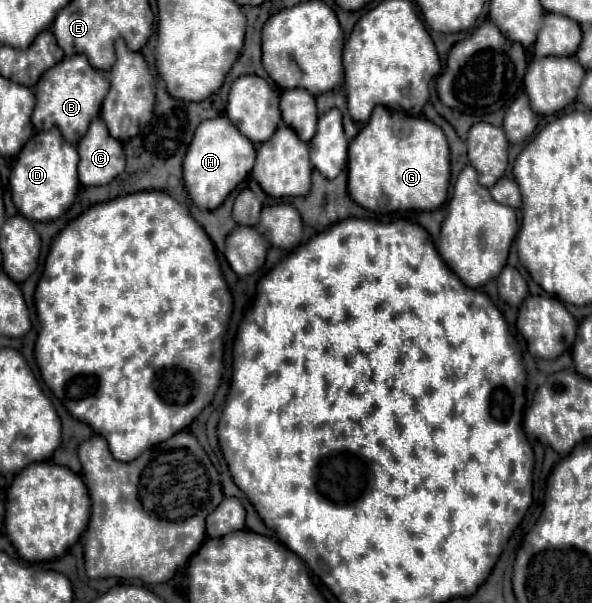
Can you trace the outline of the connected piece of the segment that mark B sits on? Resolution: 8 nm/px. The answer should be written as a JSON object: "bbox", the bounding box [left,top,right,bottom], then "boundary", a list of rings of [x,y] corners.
{"bbox":[32,54,108,144],"boundary":[[[74,54],[52,66],[48,72],[42,74],[36,86],[36,108],[32,114],[32,124],[36,130],[50,130],[56,126],[64,140],[70,144],[78,144],[78,140],[86,134],[90,120],[98,118],[102,100],[108,92],[108,80],[102,72],[90,66],[84,54]]]}

